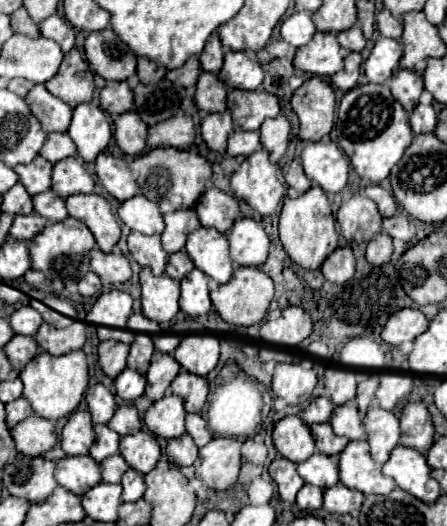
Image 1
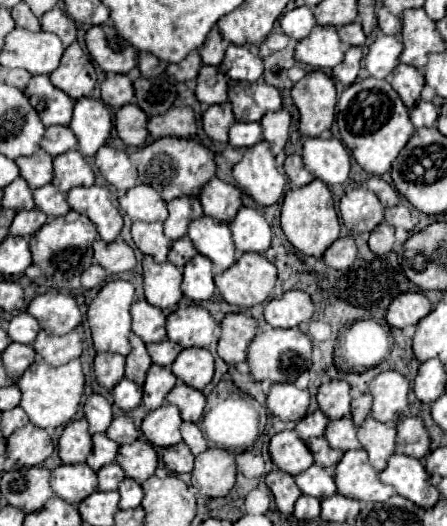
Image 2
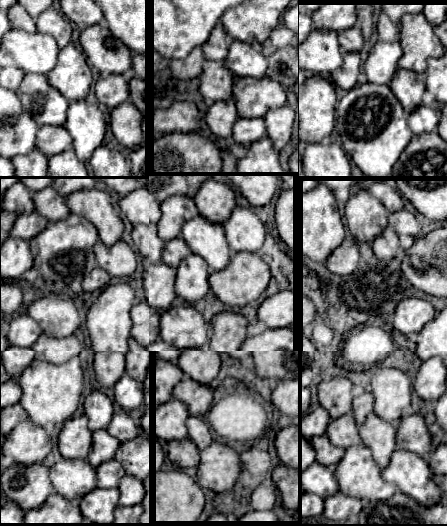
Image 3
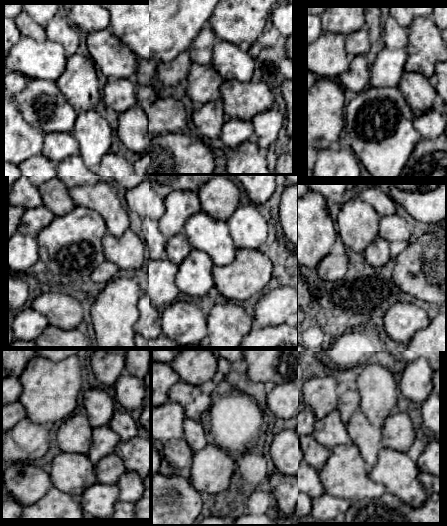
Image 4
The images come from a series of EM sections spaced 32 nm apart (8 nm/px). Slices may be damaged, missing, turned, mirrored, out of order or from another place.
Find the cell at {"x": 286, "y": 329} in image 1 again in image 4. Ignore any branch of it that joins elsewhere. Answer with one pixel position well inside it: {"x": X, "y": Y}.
{"x": 275, "y": 307}

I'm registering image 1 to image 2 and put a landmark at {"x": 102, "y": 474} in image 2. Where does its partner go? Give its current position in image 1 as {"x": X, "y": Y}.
{"x": 104, "y": 466}

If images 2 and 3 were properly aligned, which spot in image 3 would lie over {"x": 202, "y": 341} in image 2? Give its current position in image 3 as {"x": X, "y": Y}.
{"x": 196, "y": 341}

